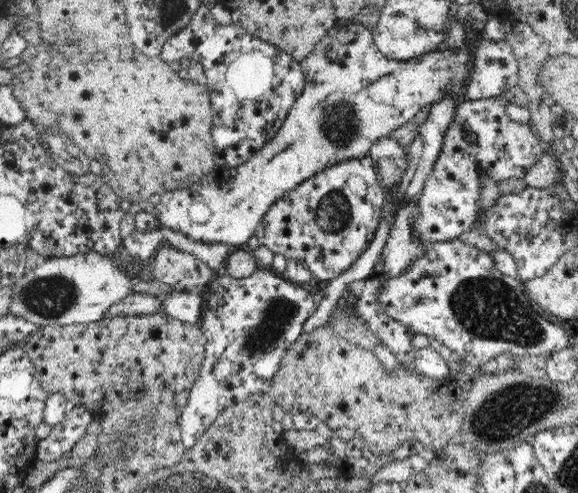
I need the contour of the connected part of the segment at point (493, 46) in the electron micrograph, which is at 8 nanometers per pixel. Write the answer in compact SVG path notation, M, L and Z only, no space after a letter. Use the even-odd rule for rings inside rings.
M481 40L475 47L471 69L465 87L466 100L501 97L518 85L518 61L505 40Z

